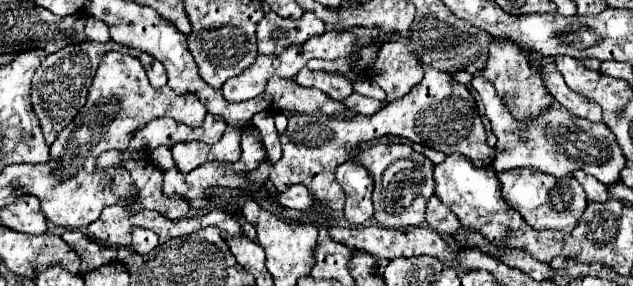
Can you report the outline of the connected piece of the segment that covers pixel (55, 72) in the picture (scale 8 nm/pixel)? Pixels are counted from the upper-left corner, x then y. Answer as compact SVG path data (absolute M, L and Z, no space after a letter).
M84 40L80 44L70 44L66 48L62 48L60 52L56 54L50 54L42 60L42 64L38 66L34 78L32 78L32 108L42 124L42 132L44 132L44 138L46 138L46 144L50 146L56 136L60 134L60 130L66 126L66 122L70 122L76 112L80 110L80 104L84 106L86 102L86 92L92 84L92 78L96 74L96 68L100 64L100 58L104 56L104 52L108 50L120 50L120 52L128 52L132 56L136 56L148 78L150 78L150 84L154 88L162 88L166 86L166 72L164 72L164 66L154 58L154 56L148 56L146 52L140 52L140 50L134 50L134 48L128 48L124 44L116 44L112 40L100 44L100 42L94 42L94 40Z

